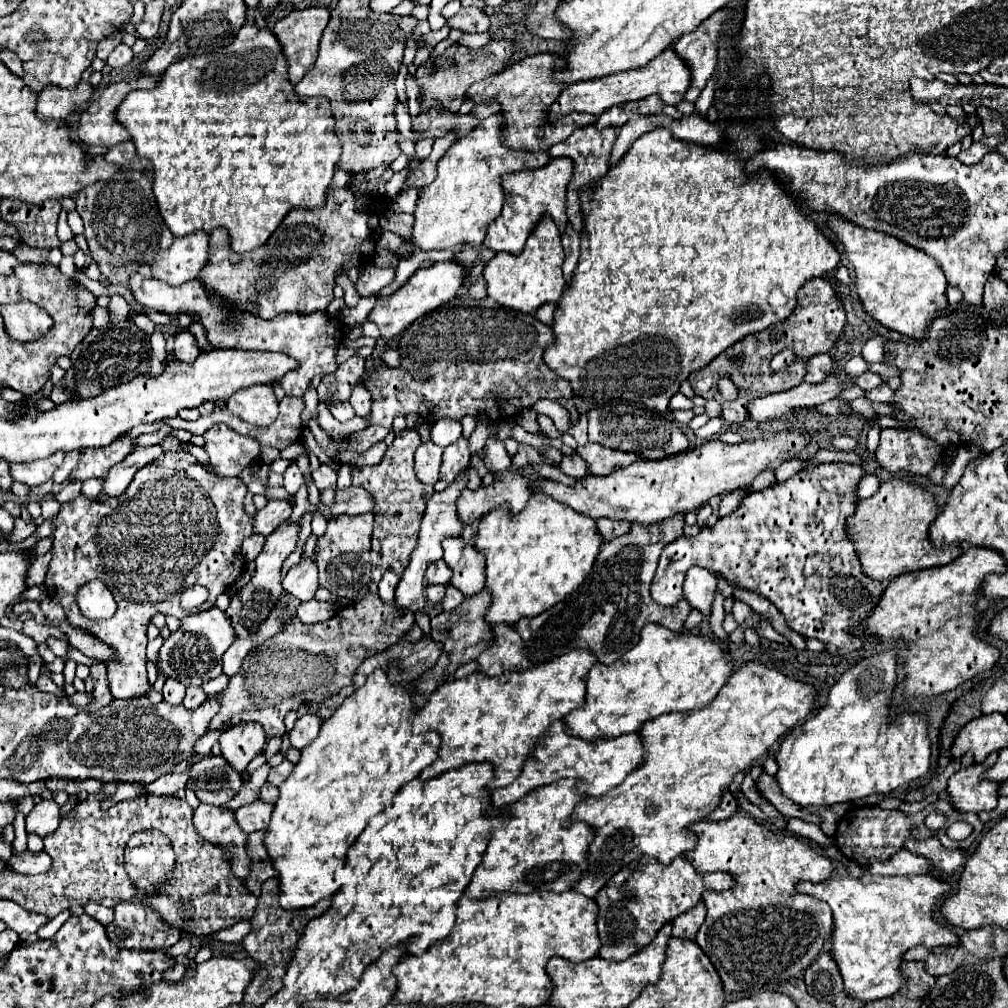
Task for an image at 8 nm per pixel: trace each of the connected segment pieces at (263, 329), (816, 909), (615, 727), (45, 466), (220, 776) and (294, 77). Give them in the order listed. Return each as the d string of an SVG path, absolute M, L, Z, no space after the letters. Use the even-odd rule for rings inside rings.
M139 273L131 275L131 291L135 295L135 299L143 305L143 307L149 307L149 309L155 309L155 311L161 311L161 313L167 313L167 315L181 315L181 313L187 313L189 317L195 317L203 327L205 327L205 333L207 333L207 339L209 343L215 347L215 349L259 349L259 351L281 351L285 355L291 355L299 367L289 371L285 377L277 379L277 383L271 383L271 385L279 385L283 387L285 395L287 397L303 397L307 387L309 387L309 381L315 377L315 375L327 375L327 373L333 373L337 369L337 347L339 343L343 341L345 337L345 325L341 323L341 319L337 317L331 317L327 311L321 311L321 313L309 313L309 315L297 315L297 313L281 313L273 319L261 319L261 317L253 317L249 315L249 311L241 311L239 307L233 307L231 303L225 303L221 297L213 297L209 295L209 291L205 291L205 287L201 287L201 281L195 279L195 281L189 281L185 285L179 285L179 287L173 287L173 285L167 285L165 281L159 281L159 279L145 279L141 277Z
M737 813L725 821L697 821L689 829L699 837L699 845L695 847L695 851L687 853L691 865L695 869L701 869L703 873L729 871L737 881L737 885L729 891L707 891L703 895L703 901L707 905L707 917L705 923L699 927L695 939L697 945L715 965L727 993L749 997L751 993L759 993L765 989L777 991L781 983L789 983L789 979L795 979L799 973L803 973L805 967L809 967L809 963L813 963L813 959L817 959L817 955L831 941L831 909L823 901L817 901L811 895L799 893L795 889L799 881L829 879L833 875L831 861L817 853L807 839L767 829L767 825L743 813Z
M649 623L649 627L641 631L641 643L633 645L617 663L597 663L589 669L585 677L585 705L565 717L567 733L589 741L599 737L609 739L639 731L643 723L671 711L707 707L731 675L731 653L713 633L695 635L681 631L681 635L673 635L673 631Z
M57 451L57 455L51 455L49 459L29 461L29 463L13 463L11 475L15 481L27 483L27 485L41 485L49 479L53 479L53 473L61 467L65 457L65 451Z
M203 757L201 761L191 765L185 787L195 791L201 803L225 805L237 795L241 783L243 783L241 773L233 771L233 767L225 763L225 759Z
M307 7L303 11L293 11L275 23L273 33L285 49L285 57L289 63L289 79L293 83L301 81L305 73L313 67L319 41L323 29L329 23L329 17L329 7Z

